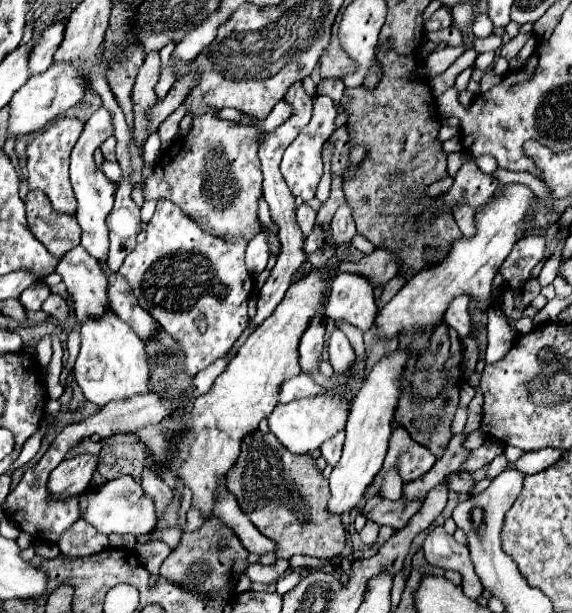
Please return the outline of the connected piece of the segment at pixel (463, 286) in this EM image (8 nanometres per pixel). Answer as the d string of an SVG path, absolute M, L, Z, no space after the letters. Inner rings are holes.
M521 183L503 185L489 203L481 205L475 211L473 223L477 233L473 237L461 237L453 241L447 257L427 269L423 273L415 273L399 293L379 311L377 325L379 337L397 337L401 331L409 329L427 329L443 319L449 301L455 295L473 295L483 299L491 295L491 281L499 271L501 263L507 259L515 243L533 229L535 221L529 215L531 207L537 203L537 195Z

